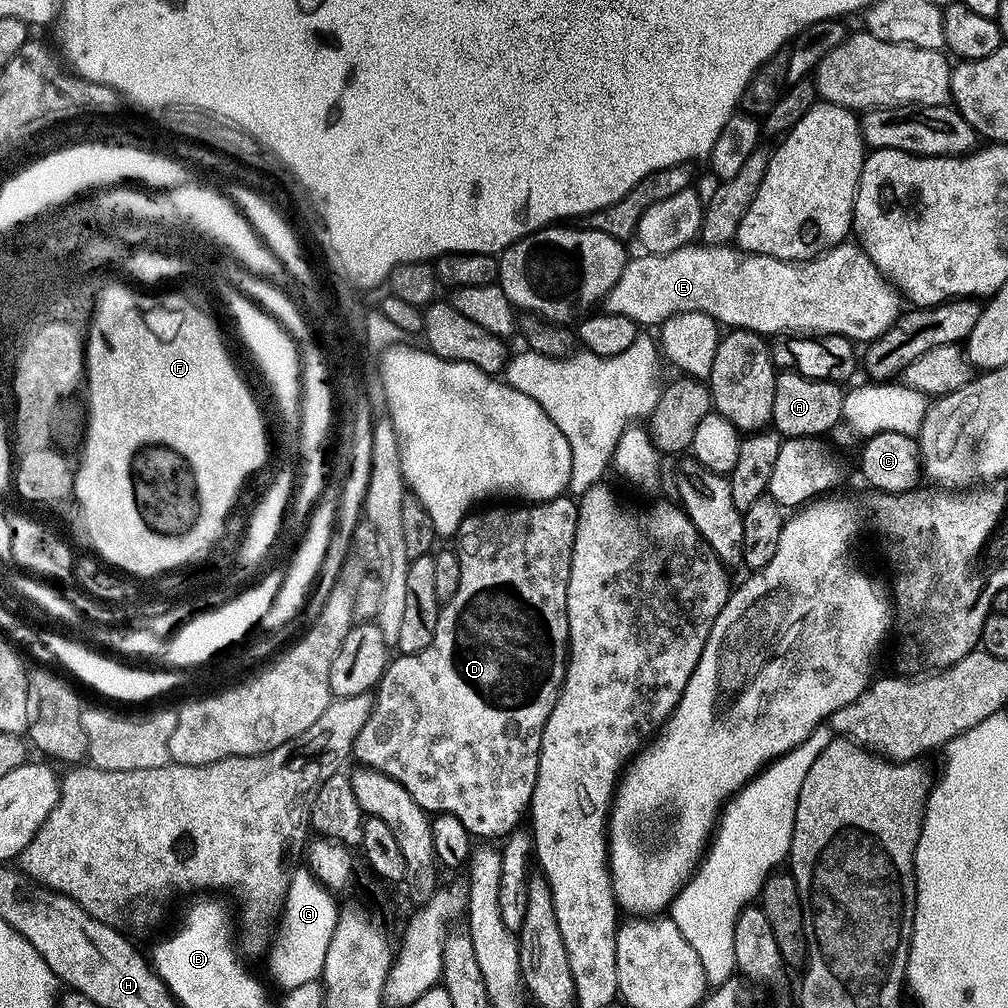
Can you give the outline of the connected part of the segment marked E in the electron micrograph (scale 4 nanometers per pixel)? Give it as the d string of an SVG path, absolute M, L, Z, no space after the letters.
M703 242L688 243L683 248L664 255L639 255L633 255L629 259L618 282L614 282L602 301L603 311L624 315L637 326L659 326L679 312L698 311L712 316L718 325L732 330L744 328L748 332L761 334L796 332L792 334L819 334L824 338L836 335L836 338L843 338L845 341L871 342L902 315L901 293L885 280L856 242L838 244L810 260L799 262L745 254L732 246L713 246Z

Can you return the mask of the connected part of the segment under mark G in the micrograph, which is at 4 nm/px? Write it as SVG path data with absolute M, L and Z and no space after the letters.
M306 866L292 870L289 875L287 894L282 901L280 919L282 922L278 932L273 935L267 956L268 972L271 978L279 984L283 991L296 989L306 982L317 981L324 973L327 947L330 946L330 938L334 934L334 926L337 924L339 907L332 898L333 893L327 889L319 879Z

